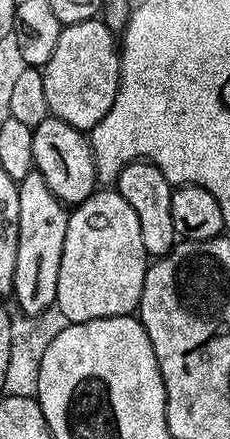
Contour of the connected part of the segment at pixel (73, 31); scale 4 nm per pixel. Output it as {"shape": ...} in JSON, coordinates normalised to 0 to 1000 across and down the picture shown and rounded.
{"shape":[[[439,46],[348,50],[278,62],[257,82],[257,100],[239,100],[239,118],[222,118],[222,137],[187,155],[196,180],[196,210],[235,235],[283,241],[257,264],[330,296],[383,301],[404,294],[430,273],[448,273],[457,257],[509,216],[509,200],[526,194],[526,125],[517,96],[491,89],[491,77],[439,52]]]}

